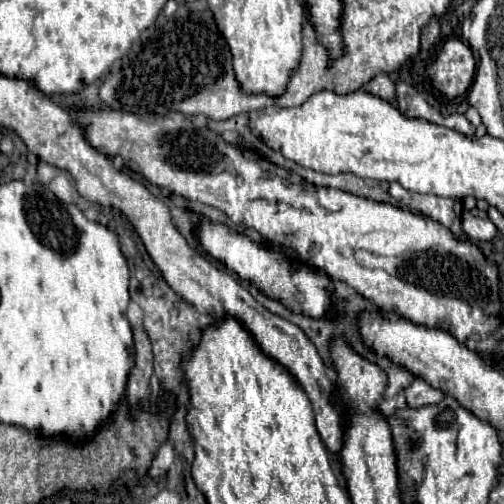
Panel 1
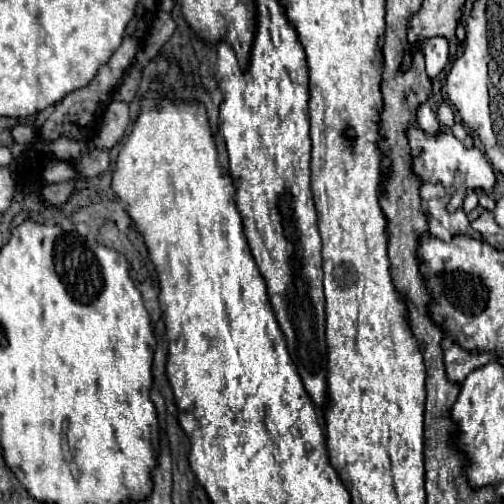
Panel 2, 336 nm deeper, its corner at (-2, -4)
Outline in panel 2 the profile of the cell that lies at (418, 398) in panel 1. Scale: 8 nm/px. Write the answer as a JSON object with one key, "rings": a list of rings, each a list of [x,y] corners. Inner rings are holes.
{"rings":[[[456,342],[446,350],[446,356],[444,356],[446,374],[452,382],[464,382],[464,378],[472,370],[476,370],[488,362],[492,362],[492,354],[472,354]]]}

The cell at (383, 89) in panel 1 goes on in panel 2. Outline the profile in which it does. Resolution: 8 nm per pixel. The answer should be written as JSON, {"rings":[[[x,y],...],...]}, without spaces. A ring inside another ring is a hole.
{"rings":[[[422,104],[418,108],[418,126],[422,130],[440,130],[440,122],[428,104]]]}

